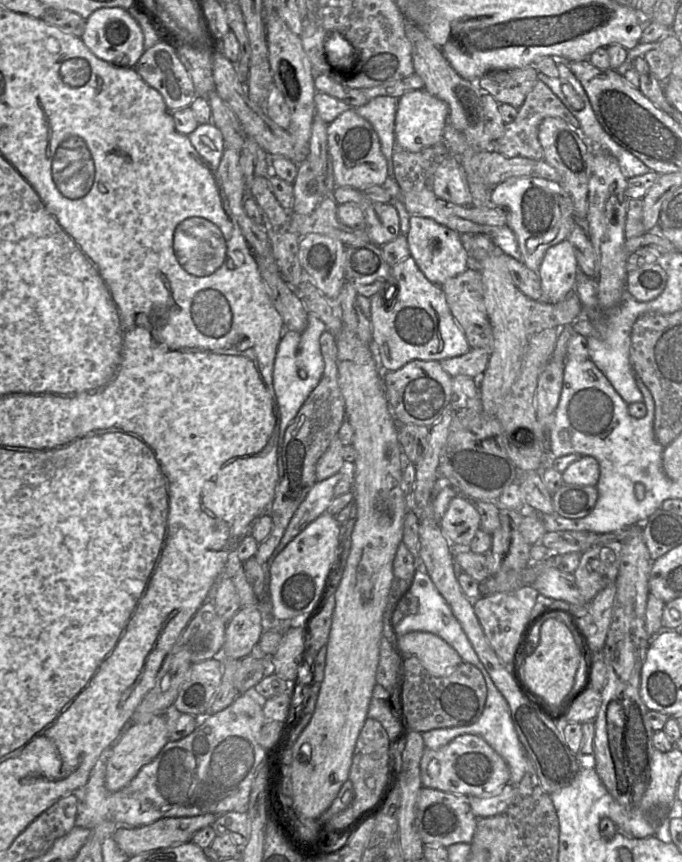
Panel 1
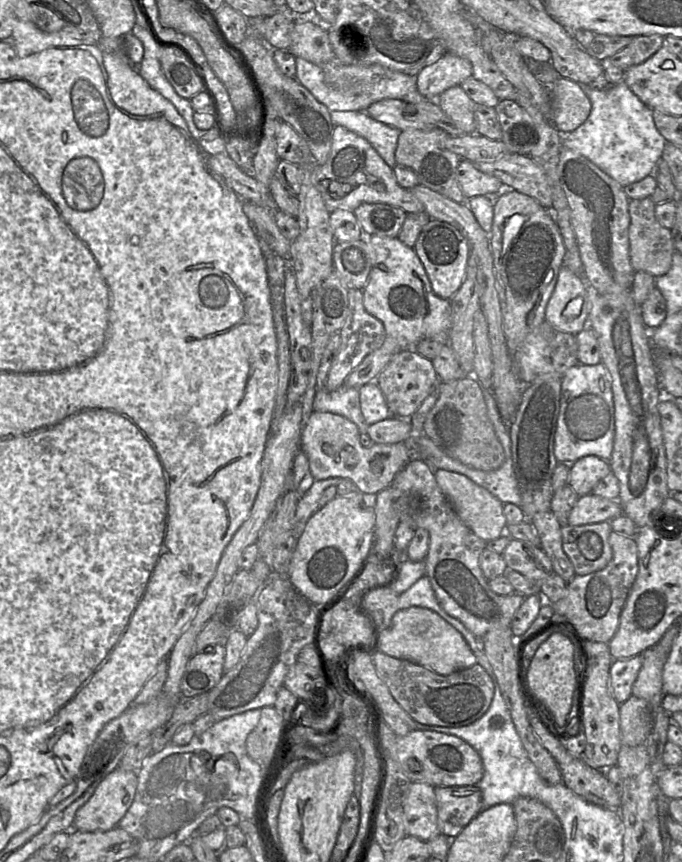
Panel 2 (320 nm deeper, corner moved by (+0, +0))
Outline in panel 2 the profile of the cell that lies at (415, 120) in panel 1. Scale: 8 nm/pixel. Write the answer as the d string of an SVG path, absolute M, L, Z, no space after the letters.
M444 53L437 61L425 66L416 77L417 90L428 100L435 100L450 87L459 85L472 75L472 65L465 58Z

